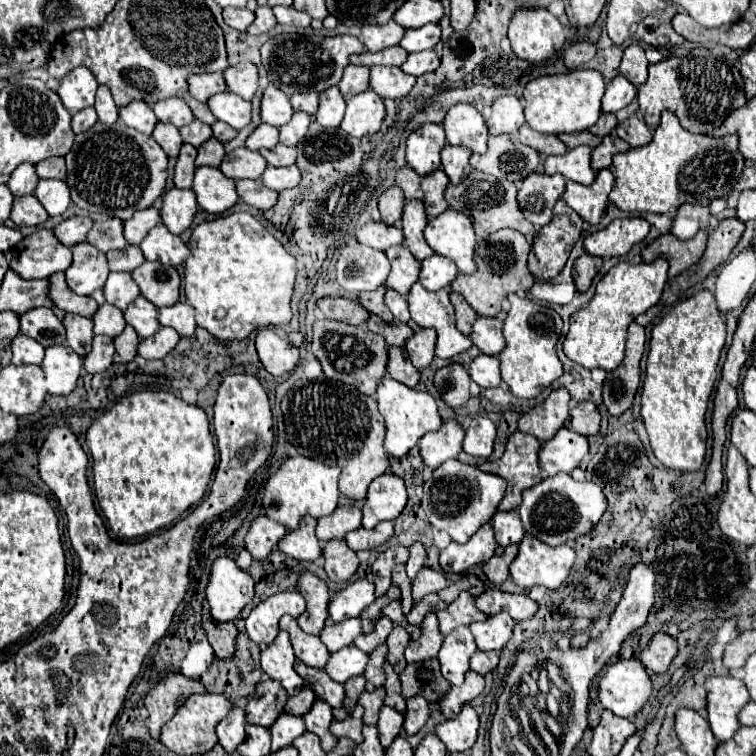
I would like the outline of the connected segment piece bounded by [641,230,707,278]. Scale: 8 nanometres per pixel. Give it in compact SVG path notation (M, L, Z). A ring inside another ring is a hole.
M699 230L691 240L679 240L673 234L663 234L641 250L641 258L651 262L659 256L665 256L669 260L669 278L675 278L703 256L705 244L707 230Z

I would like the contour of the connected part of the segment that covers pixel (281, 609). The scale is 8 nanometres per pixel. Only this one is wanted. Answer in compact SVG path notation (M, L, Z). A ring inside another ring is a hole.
M277 592L251 610L249 618L245 620L247 634L259 646L271 644L279 632L281 616L291 614L297 618L303 612L305 598L299 592Z

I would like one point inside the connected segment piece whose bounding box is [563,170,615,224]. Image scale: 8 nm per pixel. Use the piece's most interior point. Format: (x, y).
(589, 202)

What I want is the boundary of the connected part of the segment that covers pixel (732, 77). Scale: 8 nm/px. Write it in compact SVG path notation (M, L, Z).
M693 44L689 52L663 58L657 64L649 64L649 78L637 90L639 114L647 126L657 128L663 110L671 110L681 120L681 126L695 134L711 134L723 120L737 108L745 106L743 78L737 66L739 52L721 44Z

